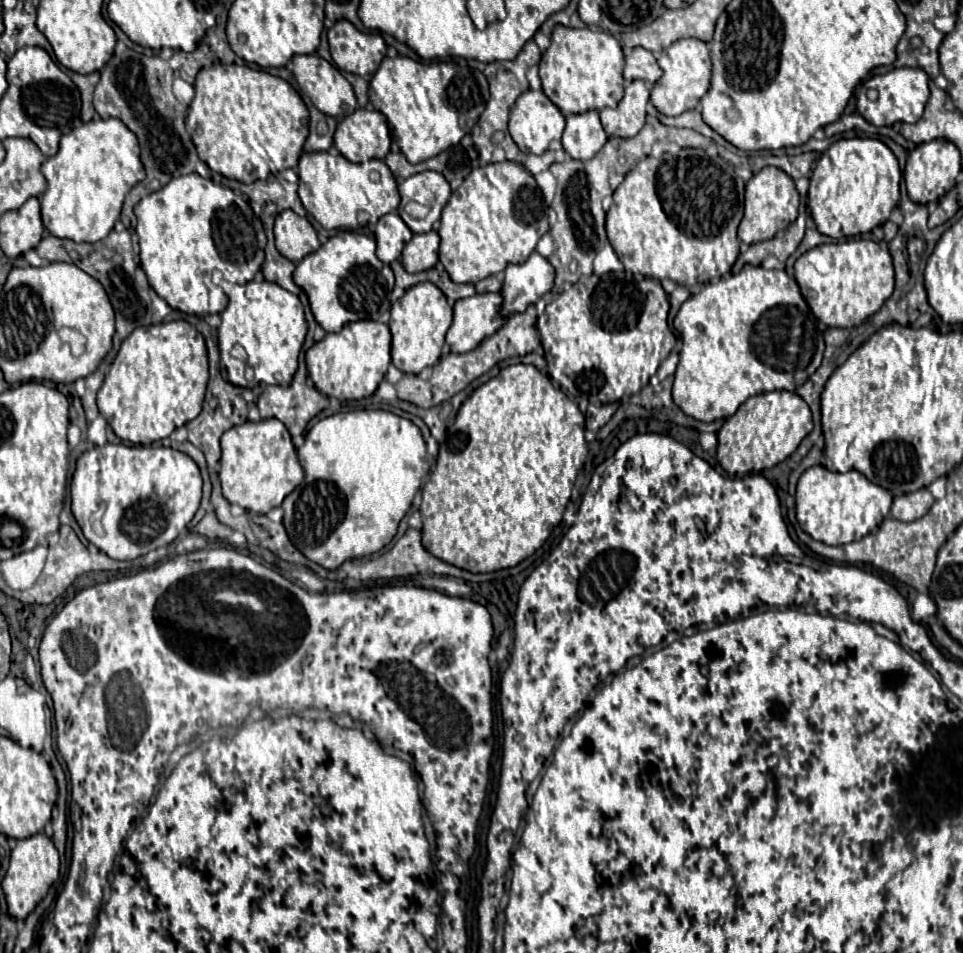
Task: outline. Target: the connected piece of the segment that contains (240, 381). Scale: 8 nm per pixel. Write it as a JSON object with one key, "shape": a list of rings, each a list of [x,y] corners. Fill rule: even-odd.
{"shape":[[[215,275],[213,279],[221,285],[229,297],[227,309],[221,313],[219,325],[219,351],[221,351],[221,373],[227,381],[239,387],[253,385],[287,385],[297,371],[297,355],[305,341],[307,323],[303,305],[297,295],[281,289],[269,281],[249,281],[245,285],[229,283]],[[245,369],[253,369],[253,381],[245,377]]]}

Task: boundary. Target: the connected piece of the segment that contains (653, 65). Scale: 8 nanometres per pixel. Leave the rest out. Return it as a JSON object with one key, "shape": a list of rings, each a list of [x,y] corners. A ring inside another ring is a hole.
{"shape":[[[635,47],[631,49],[631,55],[625,59],[625,71],[623,77],[627,81],[633,79],[643,79],[647,83],[655,83],[661,77],[661,67],[657,65],[655,57],[651,51],[643,49],[643,47]]]}

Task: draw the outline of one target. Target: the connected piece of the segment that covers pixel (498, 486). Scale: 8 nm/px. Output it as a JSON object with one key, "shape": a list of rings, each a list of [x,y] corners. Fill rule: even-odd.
{"shape":[[[523,363],[503,367],[499,371],[499,375],[495,375],[493,379],[489,379],[481,387],[477,387],[473,391],[473,395],[459,407],[455,423],[449,427],[449,441],[445,443],[445,453],[439,453],[433,471],[429,473],[427,481],[423,483],[423,489],[421,489],[421,493],[423,493],[423,501],[421,501],[423,531],[421,533],[423,533],[425,549],[431,555],[439,557],[441,561],[455,565],[459,569],[471,571],[471,573],[489,573],[489,571],[497,571],[497,569],[505,569],[505,567],[515,567],[517,563],[521,563],[523,559],[533,555],[545,543],[545,539],[551,535],[553,528],[559,525],[563,519],[563,511],[565,511],[567,501],[571,499],[571,489],[575,485],[575,477],[587,457],[587,443],[585,443],[583,431],[585,431],[585,417],[579,411],[577,403],[569,399],[559,387],[555,387],[553,381],[549,377],[545,377],[537,367],[523,365]]]}

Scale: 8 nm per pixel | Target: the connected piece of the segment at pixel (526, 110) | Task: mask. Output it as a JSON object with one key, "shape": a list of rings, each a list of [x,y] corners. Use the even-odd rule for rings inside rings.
{"shape":[[[525,91],[513,105],[509,133],[523,153],[541,155],[551,141],[561,139],[565,117],[543,91]]]}

